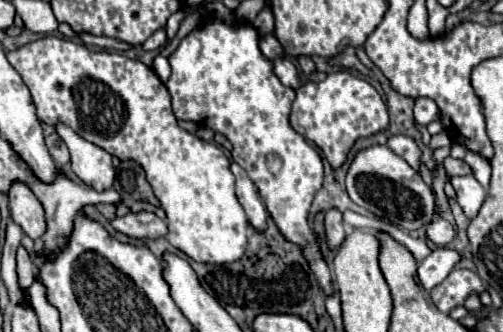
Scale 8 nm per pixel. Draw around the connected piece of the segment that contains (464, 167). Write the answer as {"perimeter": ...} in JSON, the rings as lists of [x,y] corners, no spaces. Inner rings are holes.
{"perimeter":[[[448,156],[442,162],[442,166],[444,166],[444,170],[446,170],[448,176],[466,176],[466,174],[470,174],[470,166],[464,160],[454,160],[454,158]]]}

